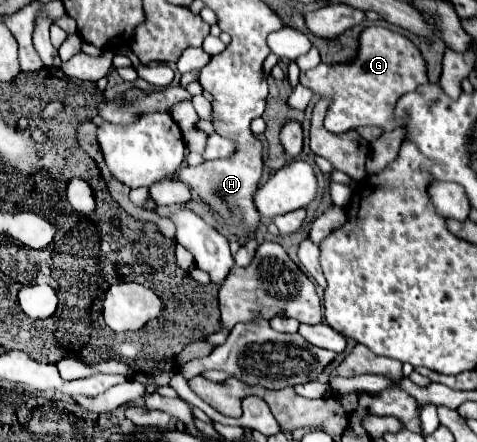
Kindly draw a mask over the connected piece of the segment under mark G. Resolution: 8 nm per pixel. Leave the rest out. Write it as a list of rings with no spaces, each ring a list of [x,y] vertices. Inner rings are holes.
[[[367,27],[359,35],[359,47],[349,63],[321,63],[311,71],[301,71],[299,83],[329,101],[325,115],[325,127],[331,133],[345,133],[357,129],[359,125],[379,125],[391,131],[405,125],[407,119],[397,119],[395,107],[399,97],[409,91],[417,91],[427,79],[427,61],[423,59],[419,47],[401,33],[385,27]]]

